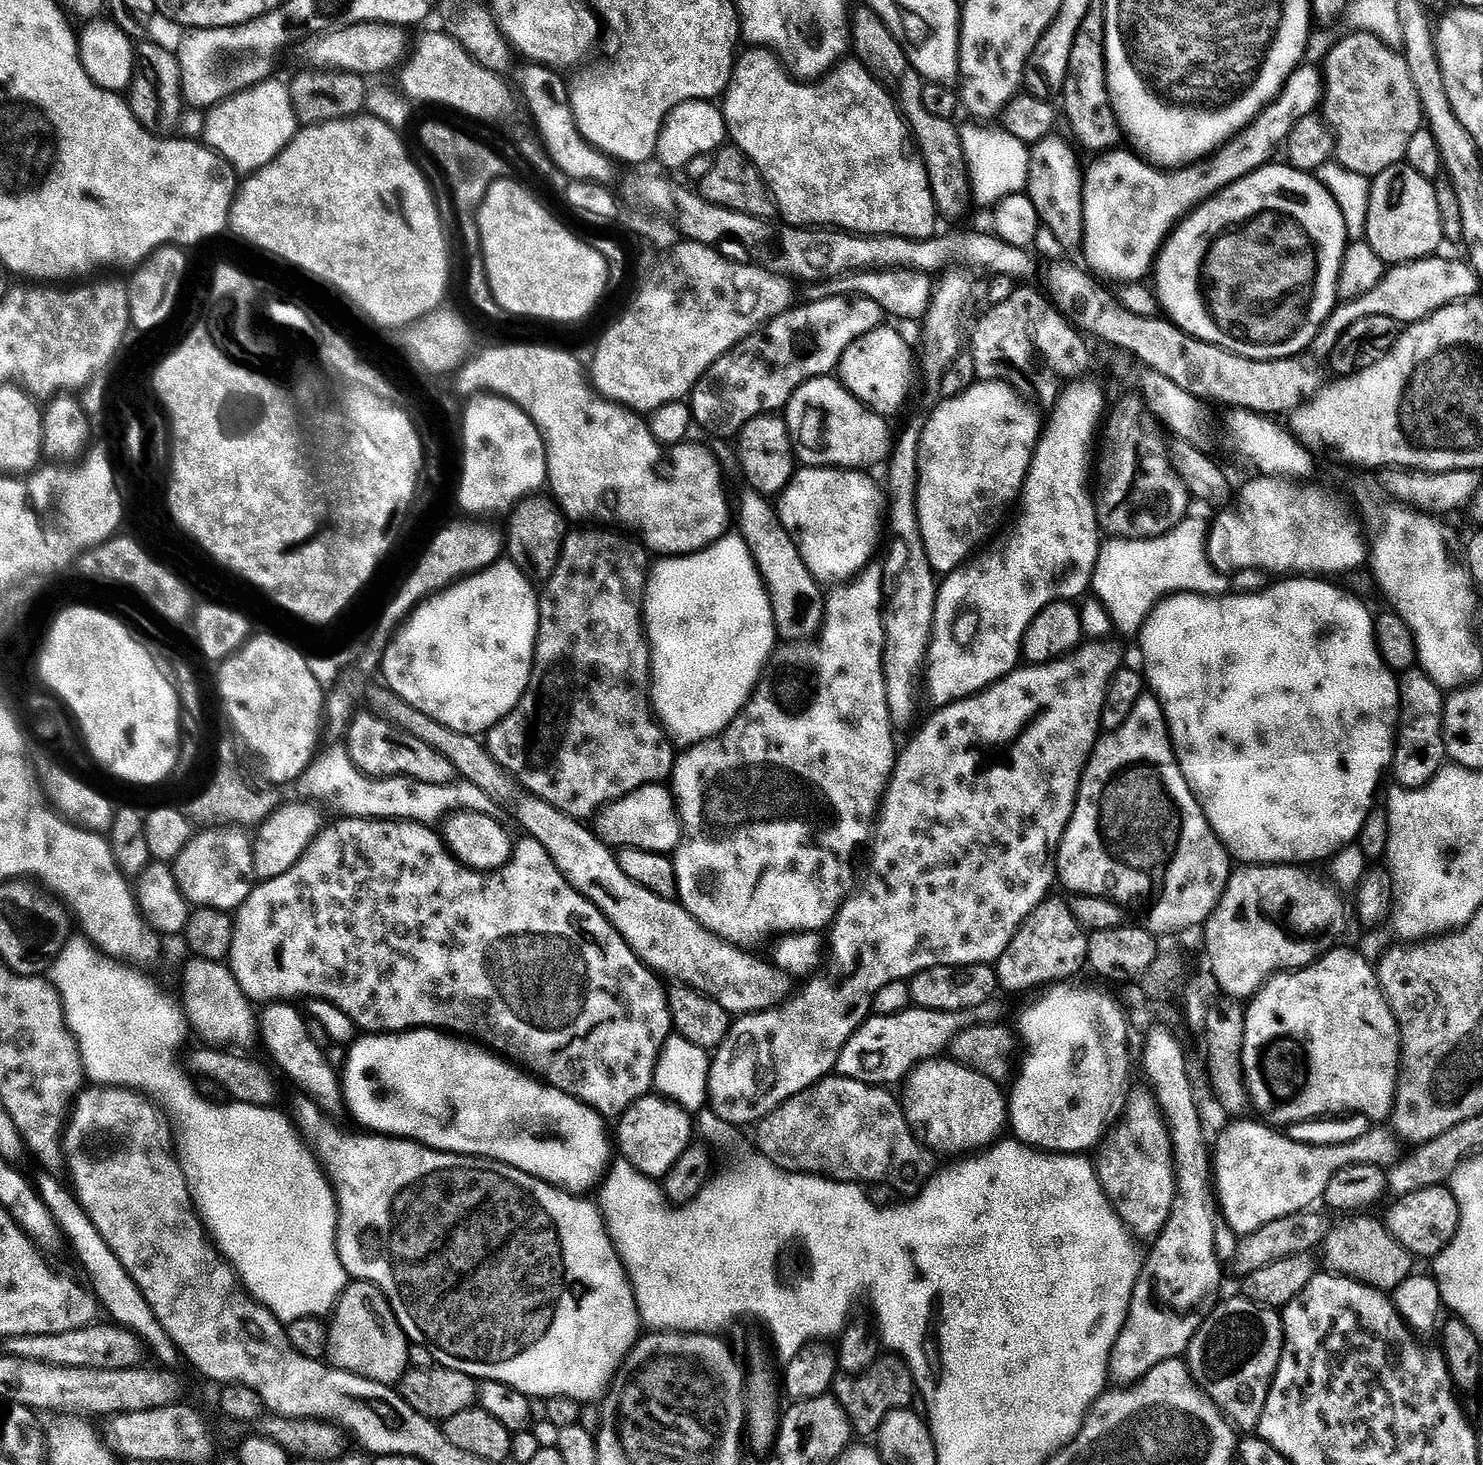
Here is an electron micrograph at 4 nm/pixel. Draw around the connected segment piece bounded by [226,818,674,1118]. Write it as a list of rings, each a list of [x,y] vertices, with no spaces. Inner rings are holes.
[[[342,818],[342,819],[340,819],[340,820],[341,820],[341,821],[340,821],[340,822],[339,822],[339,823],[338,823],[338,824],[334,824],[334,825],[332,825],[332,826],[331,826],[331,824],[330,824],[330,825],[329,825],[329,826],[328,826],[328,827],[327,827],[327,828],[326,828],[326,829],[325,829],[325,830],[324,830],[324,831],[321,831],[321,833],[320,833],[320,835],[319,835],[319,836],[317,836],[317,837],[316,837],[316,839],[315,839],[315,840],[313,840],[313,842],[312,842],[312,844],[311,844],[311,845],[310,845],[310,846],[309,846],[309,847],[308,847],[308,848],[307,848],[307,850],[305,850],[305,852],[304,852],[304,853],[303,853],[303,854],[302,854],[302,858],[301,858],[301,859],[300,859],[300,860],[299,860],[299,862],[298,862],[298,863],[297,863],[297,864],[295,864],[295,865],[294,865],[294,866],[290,866],[290,870],[286,870],[286,874],[282,874],[282,875],[281,875],[281,876],[279,876],[279,877],[278,877],[278,878],[274,878],[274,879],[273,879],[273,880],[265,880],[265,881],[263,881],[263,882],[260,882],[260,883],[257,883],[257,884],[256,884],[256,885],[255,885],[255,887],[253,887],[253,890],[252,890],[252,893],[251,893],[251,894],[250,894],[250,898],[249,898],[249,899],[248,899],[248,900],[247,900],[247,901],[246,901],[246,903],[245,903],[245,904],[243,904],[243,905],[242,905],[242,907],[241,907],[241,908],[240,908],[240,909],[239,909],[239,910],[238,910],[238,911],[237,911],[237,912],[236,912],[236,913],[235,913],[235,916],[234,916],[234,919],[235,919],[235,921],[236,921],[236,925],[235,925],[235,926],[234,926],[234,946],[230,946],[230,954],[229,954],[229,955],[228,955],[228,959],[227,959],[227,961],[226,961],[226,963],[227,963],[227,965],[228,965],[228,967],[229,967],[229,968],[231,968],[231,969],[232,969],[232,973],[233,973],[233,974],[234,974],[234,978],[235,978],[235,979],[236,979],[236,981],[237,981],[237,982],[238,982],[238,986],[242,986],[242,990],[243,990],[243,991],[244,991],[244,992],[245,992],[245,994],[247,994],[247,995],[248,995],[248,998],[249,998],[249,1000],[251,1000],[251,1001],[253,1001],[253,1002],[259,1002],[259,1000],[264,1000],[264,1001],[263,1001],[263,1002],[280,1002],[280,1001],[284,1001],[284,1002],[292,1002],[292,1001],[295,1001],[295,999],[294,999],[294,998],[295,998],[295,996],[304,996],[304,997],[303,997],[303,998],[311,998],[311,999],[314,999],[314,1000],[329,1000],[329,1001],[330,1001],[330,1002],[331,1002],[331,1004],[333,1004],[333,1005],[334,1005],[334,1006],[338,1006],[338,1010],[342,1010],[342,1014],[350,1014],[350,1018],[351,1018],[351,1019],[352,1019],[352,1021],[354,1021],[354,1022],[355,1022],[355,1024],[356,1024],[356,1026],[357,1026],[357,1029],[360,1029],[360,1030],[363,1030],[363,1031],[364,1031],[364,1032],[365,1032],[365,1033],[368,1033],[368,1034],[395,1034],[395,1033],[398,1033],[398,1032],[410,1032],[410,1031],[413,1031],[413,1030],[415,1030],[415,1029],[417,1029],[417,1028],[434,1028],[434,1029],[437,1029],[437,1030],[443,1030],[443,1031],[445,1031],[445,1032],[447,1032],[447,1033],[449,1033],[449,1034],[455,1034],[455,1035],[456,1035],[456,1036],[457,1036],[457,1037],[460,1037],[460,1038],[471,1038],[471,1039],[472,1039],[472,1040],[473,1040],[473,1041],[476,1041],[476,1042],[479,1042],[479,1043],[480,1043],[480,1044],[481,1044],[481,1045],[483,1045],[483,1047],[485,1047],[485,1048],[487,1048],[487,1049],[489,1049],[489,1050],[491,1050],[491,1051],[493,1051],[493,1052],[495,1052],[495,1053],[497,1053],[497,1054],[499,1054],[499,1055],[501,1055],[501,1056],[503,1056],[503,1057],[505,1057],[505,1058],[507,1058],[507,1059],[508,1059],[508,1060],[509,1060],[509,1061],[512,1061],[512,1062],[515,1062],[515,1061],[516,1061],[516,1059],[518,1059],[518,1054],[520,1054],[520,1056],[526,1056],[526,1054],[522,1054],[522,1052],[524,1052],[524,1050],[526,1050],[526,1044],[528,1044],[528,1046],[530,1046],[530,1044],[532,1044],[532,1038],[534,1038],[534,1044],[532,1044],[532,1046],[536,1046],[536,1050],[534,1050],[534,1058],[532,1058],[532,1060],[524,1060],[524,1061],[523,1061],[523,1062],[522,1062],[522,1063],[520,1063],[520,1064],[519,1064],[519,1067],[520,1067],[520,1068],[521,1068],[521,1069],[524,1069],[524,1070],[527,1070],[527,1069],[528,1069],[528,1067],[529,1067],[529,1066],[530,1066],[530,1065],[532,1065],[532,1064],[534,1064],[534,1074],[535,1074],[535,1073],[536,1073],[536,1071],[537,1071],[537,1070],[538,1070],[538,1066],[542,1066],[542,1073],[544,1073],[544,1072],[546,1072],[546,1062],[550,1062],[550,1060],[552,1060],[552,1052],[548,1052],[548,1050],[552,1050],[552,1048],[548,1048],[548,1046],[552,1046],[552,1044],[550,1044],[550,1040],[548,1040],[548,1042],[546,1042],[546,1040],[544,1040],[544,1044],[540,1044],[540,1042],[542,1042],[542,1036],[548,1036],[548,1032],[560,1032],[560,1036],[564,1036],[564,1032],[568,1032],[568,1036],[572,1036],[572,1028],[576,1028],[576,1036],[580,1036],[580,1020],[584,1020],[584,1016],[586,1016],[586,1018],[588,1018],[588,1020],[592,1020],[592,1024],[588,1024],[588,1032],[584,1032],[584,1036],[588,1036],[588,1044],[592,1044],[592,1036],[600,1036],[600,1044],[602,1044],[602,1046],[588,1046],[588,1048],[592,1048],[592,1058],[590,1058],[590,1056],[588,1056],[588,1058],[582,1058],[582,1060],[578,1060],[578,1062],[576,1062],[576,1066],[572,1066],[572,1070],[570,1070],[570,1066],[568,1066],[568,1070],[560,1070],[560,1074],[554,1074],[554,1076],[552,1076],[552,1077],[551,1077],[551,1078],[549,1078],[549,1080],[548,1080],[548,1081],[547,1081],[547,1083],[548,1083],[548,1084],[549,1084],[549,1085],[551,1085],[551,1087],[553,1087],[553,1088],[557,1088],[557,1089],[558,1089],[558,1090],[562,1090],[562,1091],[563,1091],[563,1092],[565,1092],[565,1093],[566,1093],[566,1094],[570,1094],[570,1095],[571,1095],[571,1096],[573,1096],[573,1097],[574,1097],[574,1099],[575,1099],[575,1100],[581,1100],[581,1101],[582,1101],[582,1103],[584,1103],[584,1104],[587,1104],[587,1105],[588,1105],[588,1107],[590,1107],[590,1108],[592,1108],[592,1109],[594,1109],[594,1111],[595,1111],[595,1112],[596,1112],[596,1113],[597,1113],[597,1114],[599,1114],[599,1115],[600,1115],[600,1116],[602,1116],[602,1117],[605,1117],[605,1118],[611,1118],[611,1116],[613,1116],[613,1118],[619,1118],[619,1117],[621,1117],[621,1116],[623,1116],[623,1114],[624,1114],[624,1112],[625,1112],[625,1111],[626,1111],[626,1110],[630,1110],[630,1106],[634,1106],[634,1102],[638,1102],[638,1101],[639,1101],[639,1100],[640,1100],[640,1099],[641,1099],[641,1098],[643,1098],[643,1097],[644,1097],[644,1096],[647,1096],[647,1095],[649,1095],[649,1093],[651,1093],[651,1092],[652,1092],[652,1091],[653,1091],[653,1088],[654,1088],[654,1085],[655,1085],[655,1082],[656,1082],[656,1063],[657,1063],[657,1062],[658,1062],[658,1058],[659,1058],[659,1057],[660,1057],[660,1052],[661,1052],[661,1050],[663,1050],[663,1049],[664,1049],[664,1043],[665,1043],[665,1042],[666,1042],[666,1041],[667,1041],[667,1040],[668,1040],[668,1037],[669,1037],[669,1036],[671,1036],[671,1035],[673,1035],[673,1032],[674,1032],[674,1029],[673,1029],[673,1026],[672,1026],[672,1015],[671,1015],[671,1014],[670,1014],[670,1010],[669,1010],[669,1009],[668,1009],[668,994],[667,994],[667,991],[666,991],[666,988],[665,988],[665,985],[664,985],[664,984],[663,984],[663,983],[662,983],[662,980],[661,980],[661,977],[660,977],[660,976],[659,976],[659,975],[657,975],[657,973],[656,973],[656,972],[655,972],[655,971],[653,971],[653,969],[651,969],[651,968],[649,968],[649,967],[648,967],[648,965],[647,965],[647,964],[643,964],[643,963],[642,963],[642,962],[641,962],[641,961],[640,961],[640,959],[638,959],[638,957],[636,957],[636,952],[635,952],[635,951],[634,951],[634,949],[632,949],[632,947],[630,947],[630,945],[629,945],[629,944],[628,944],[628,941],[626,941],[626,940],[624,940],[624,938],[623,938],[623,936],[622,936],[622,934],[621,934],[621,933],[620,933],[620,932],[619,932],[619,930],[617,930],[617,929],[616,929],[616,928],[615,928],[615,926],[614,926],[614,925],[612,925],[612,923],[610,923],[610,921],[609,921],[609,920],[608,920],[608,919],[607,919],[607,917],[605,917],[605,916],[604,916],[604,915],[603,915],[603,913],[601,913],[601,912],[600,912],[600,908],[599,908],[599,907],[598,907],[598,906],[596,906],[596,905],[595,905],[595,904],[594,904],[594,902],[593,902],[593,901],[590,901],[590,900],[588,900],[588,899],[587,899],[587,897],[585,897],[585,896],[584,896],[584,895],[583,895],[583,893],[581,893],[581,892],[580,892],[580,891],[578,891],[578,889],[576,889],[576,888],[575,888],[575,887],[574,887],[574,886],[573,886],[573,885],[572,885],[572,883],[570,883],[570,882],[569,882],[569,880],[568,880],[568,878],[567,878],[567,876],[563,876],[563,874],[561,874],[561,873],[560,873],[560,871],[559,871],[559,870],[558,870],[558,866],[556,866],[556,865],[555,865],[555,862],[553,862],[553,860],[552,860],[552,858],[551,858],[551,856],[550,856],[550,854],[548,854],[548,853],[547,853],[547,852],[546,852],[546,850],[545,850],[545,849],[544,849],[544,847],[543,847],[543,846],[542,846],[542,845],[540,845],[540,843],[539,843],[539,842],[537,842],[537,841],[536,841],[536,840],[533,840],[533,839],[531,839],[531,838],[524,838],[524,841],[522,841],[522,842],[521,842],[521,844],[520,844],[520,841],[519,841],[519,843],[517,843],[517,844],[516,844],[516,845],[515,845],[515,847],[513,847],[513,850],[512,850],[512,856],[511,856],[511,857],[510,857],[510,858],[509,858],[509,859],[508,859],[508,862],[507,862],[507,863],[506,863],[506,864],[503,864],[503,866],[501,866],[501,867],[500,867],[500,868],[497,868],[497,869],[496,869],[496,871],[495,871],[495,872],[493,872],[493,873],[491,873],[491,875],[488,875],[488,874],[485,874],[485,873],[483,873],[483,872],[477,872],[477,871],[475,871],[475,870],[473,870],[473,869],[471,869],[471,868],[469,868],[469,867],[467,867],[467,866],[465,866],[465,865],[463,865],[463,864],[461,864],[461,863],[460,863],[460,861],[459,861],[459,860],[457,860],[457,859],[456,859],[456,857],[455,857],[455,856],[453,856],[453,855],[452,855],[452,854],[451,854],[451,853],[450,853],[450,852],[449,852],[449,850],[448,850],[448,846],[447,846],[447,844],[445,844],[445,843],[444,843],[444,841],[443,841],[443,839],[442,839],[442,836],[441,836],[441,833],[440,833],[440,832],[439,832],[439,831],[436,831],[436,830],[433,830],[433,829],[432,829],[432,828],[431,828],[431,827],[429,827],[429,825],[427,825],[427,824],[414,824],[414,823],[412,823],[412,821],[411,821],[411,820],[370,820],[370,819],[367,819],[367,818]],[[495,948],[496,948],[496,976],[495,976],[495,974],[494,974],[494,973],[492,973],[492,960],[491,960],[491,956],[492,956],[492,951],[494,951],[494,950],[495,950]],[[602,970],[614,970],[614,984],[612,984],[612,980],[608,980],[608,984],[596,984],[596,972],[602,972]],[[624,976],[626,976],[626,978],[628,978],[628,1002],[620,1002],[620,1000],[617,1000],[617,998],[616,998],[616,996],[617,996],[617,994],[616,994],[616,990],[618,990],[618,994],[620,994],[620,992],[624,992],[624,990],[622,990],[622,988],[624,988],[624,986],[622,986],[622,984],[626,984],[626,978],[624,978]],[[620,1040],[622,1040],[622,1042],[624,1042],[624,1044],[626,1044],[626,1048],[622,1048],[622,1046],[618,1046],[618,1044],[620,1044]],[[620,1048],[622,1048],[622,1050],[626,1050],[626,1084],[624,1084],[624,1082],[622,1082],[622,1084],[614,1084],[614,1086],[612,1086],[612,1082],[610,1082],[610,1078],[608,1078],[608,1076],[606,1076],[606,1074],[610,1074],[610,1076],[612,1076],[612,1080],[614,1080],[614,1082],[616,1082],[616,1080],[618,1080],[618,1072],[620,1072],[620,1066],[618,1066],[618,1064],[616,1064],[616,1062],[620,1062],[620,1060],[616,1060],[616,1058],[618,1058],[618,1050],[620,1050]]]

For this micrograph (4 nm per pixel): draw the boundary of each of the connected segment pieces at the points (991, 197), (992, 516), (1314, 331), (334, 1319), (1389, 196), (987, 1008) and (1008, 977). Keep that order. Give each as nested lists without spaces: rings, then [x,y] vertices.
[[[968,122],[972,124],[963,125],[960,128],[960,140],[963,143],[963,150],[964,150],[964,156],[967,158],[968,162],[968,170],[970,173],[970,188],[972,191],[973,199],[977,199],[976,202],[980,206],[989,206],[989,208],[995,207],[998,203],[1001,202],[1001,200],[1005,199],[1008,196],[1011,196],[1013,194],[1021,193],[1026,187],[1028,182],[1028,176],[1029,176],[1029,154],[1030,150],[1027,146],[1027,143],[1020,141],[1020,139],[1014,137],[1014,135],[1008,133],[1005,130],[986,130],[984,126],[979,126],[977,123],[974,122]]]
[[[995,380],[977,382],[973,384],[970,390],[958,394],[958,398],[941,399],[939,401],[940,405],[932,413],[927,413],[919,447],[919,492],[916,498],[916,506],[917,514],[920,516],[921,536],[925,542],[926,554],[929,556],[930,566],[936,574],[947,574],[961,567],[977,551],[975,548],[983,540],[991,538],[992,531],[1003,522],[1008,507],[1011,504],[1013,507],[1024,491],[1024,480],[1028,476],[1028,468],[1032,464],[1032,453],[1035,452],[1042,435],[1042,420],[1036,417],[1035,410],[1026,401],[1020,400],[1019,394],[1012,387],[1011,383]]]
[[[1273,162],[1265,164],[1263,168],[1259,168],[1257,172],[1251,172],[1246,178],[1242,178],[1231,184],[1229,188],[1222,189],[1216,196],[1209,197],[1203,203],[1197,205],[1191,212],[1187,213],[1172,229],[1168,238],[1164,241],[1154,263],[1154,277],[1156,276],[1156,284],[1154,283],[1154,292],[1158,297],[1158,304],[1161,309],[1166,311],[1167,319],[1172,323],[1177,324],[1183,332],[1190,334],[1194,338],[1199,340],[1205,340],[1210,342],[1214,346],[1222,346],[1226,350],[1230,350],[1234,354],[1238,354],[1242,358],[1254,358],[1255,360],[1285,360],[1291,356],[1298,356],[1307,353],[1312,347],[1314,338],[1320,333],[1320,327],[1328,321],[1328,317],[1332,315],[1333,308],[1336,307],[1338,301],[1336,298],[1336,283],[1338,282],[1338,270],[1340,269],[1340,263],[1344,257],[1344,249],[1349,243],[1348,235],[1346,234],[1346,222],[1342,222],[1342,210],[1338,210],[1338,202],[1334,202],[1334,198],[1330,195],[1320,181],[1316,179],[1315,175],[1311,172],[1299,172],[1296,168],[1289,166],[1287,163]]]
[[[363,1282],[349,1283],[344,1293],[337,1301],[334,1313],[330,1318],[328,1329],[328,1355],[331,1367],[341,1368],[343,1372],[358,1374],[362,1378],[370,1378],[370,1382],[382,1382],[389,1386],[399,1385],[400,1379],[408,1371],[408,1345],[410,1341],[394,1310],[388,1305],[388,1300],[384,1296],[384,1291],[375,1288],[372,1284]]]
[[[1406,162],[1382,170],[1371,181],[1370,210],[1368,211],[1367,242],[1382,258],[1385,265],[1403,266],[1415,260],[1435,257],[1444,240],[1444,220],[1440,217],[1440,200],[1436,197],[1437,185],[1422,178]]]
[[[999,999],[991,1000],[965,1012],[935,1012],[913,1006],[905,1012],[889,1016],[873,1014],[841,1050],[835,1075],[873,1086],[899,1085],[920,1064],[943,1057],[951,1049],[952,1040],[962,1029],[974,1024],[997,1023],[1001,1019],[1000,1003]]]
[[[1049,895],[1024,919],[1010,946],[1006,946],[1002,958],[996,961],[996,977],[1003,991],[1026,992],[1039,984],[1068,982],[1080,967],[1085,967],[1086,929],[1074,914],[1071,903],[1056,895]]]

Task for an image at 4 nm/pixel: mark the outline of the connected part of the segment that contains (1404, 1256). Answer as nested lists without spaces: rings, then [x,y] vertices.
[[[1368,1220],[1365,1224],[1352,1227],[1349,1234],[1335,1236],[1324,1241],[1322,1252],[1332,1256],[1332,1264],[1336,1267],[1333,1269],[1337,1273],[1365,1282],[1380,1290],[1395,1289],[1397,1284],[1413,1275],[1414,1268],[1411,1264],[1413,1261],[1408,1257],[1409,1252],[1406,1246],[1402,1246],[1402,1242],[1398,1242],[1398,1238],[1390,1234],[1381,1221],[1379,1224],[1376,1220]]]

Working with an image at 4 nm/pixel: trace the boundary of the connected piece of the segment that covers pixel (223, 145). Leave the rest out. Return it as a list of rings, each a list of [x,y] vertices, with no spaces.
[[[275,78],[237,91],[211,109],[207,116],[203,139],[209,148],[219,152],[240,174],[251,174],[267,166],[294,139],[298,131],[288,84],[279,84]]]

